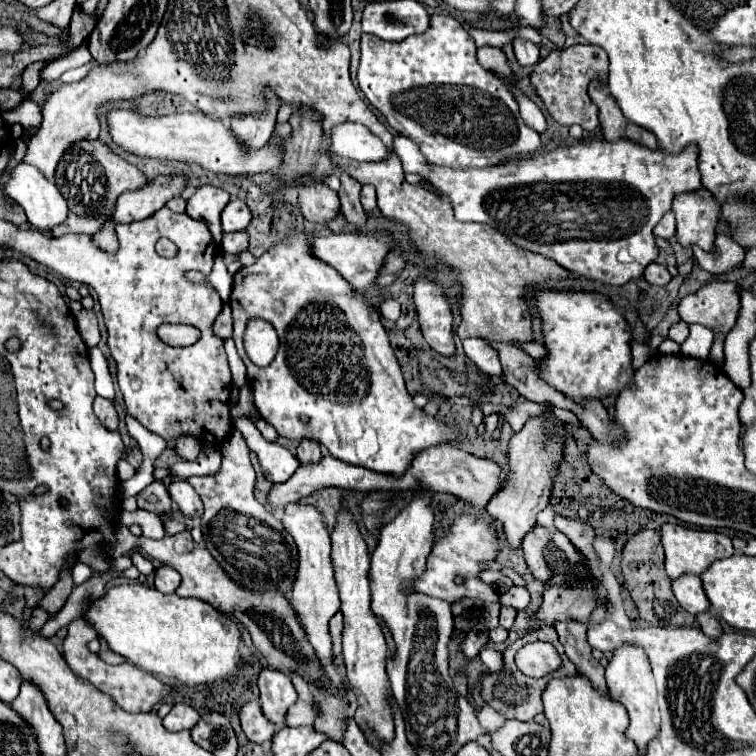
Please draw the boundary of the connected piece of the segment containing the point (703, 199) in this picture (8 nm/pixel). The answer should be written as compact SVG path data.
M698 188L696 192L678 194L672 210L676 214L676 240L680 246L700 246L706 252L714 250L720 208L708 190Z

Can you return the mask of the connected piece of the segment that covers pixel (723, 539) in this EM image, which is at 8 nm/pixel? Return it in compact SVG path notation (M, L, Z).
M662 524L660 538L662 538L664 552L666 552L666 572L672 580L676 580L680 574L700 576L714 560L728 558L734 554L730 538L726 534L712 532L712 530L696 530L696 528L686 528L680 524Z

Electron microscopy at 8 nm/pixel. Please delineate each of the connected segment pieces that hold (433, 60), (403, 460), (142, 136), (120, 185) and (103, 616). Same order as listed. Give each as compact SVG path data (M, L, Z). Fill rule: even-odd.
M434 14L424 34L412 34L400 42L362 34L362 58L358 86L364 96L386 116L388 124L418 144L426 162L448 168L488 168L508 160L526 158L542 148L540 134L524 124L518 104L506 86L476 60L474 40L452 16Z
M304 234L292 236L264 252L254 266L240 268L234 274L230 294L234 318L232 338L248 368L248 384L254 396L254 406L260 416L284 438L312 438L326 446L334 458L366 466L376 472L400 476L416 452L456 440L460 436L454 428L436 420L434 416L422 414L422 410L412 404L412 396L406 392L402 370L380 322L380 314L336 270L310 254L310 240L312 238ZM254 316L270 322L280 338L280 350L266 368L252 364L242 346L244 326L248 318Z
M110 108L106 114L108 132L116 146L126 152L142 158L168 158L188 164L200 164L212 172L224 174L254 174L254 172L272 172L280 166L282 146L270 148L268 144L256 152L244 152L244 146L230 134L230 130L214 118L204 114L172 114L172 116L142 116L134 110Z
M100 140L92 142L76 142L68 154L60 160L56 168L56 186L64 200L68 202L68 210L72 214L84 218L98 218L110 214L116 198L126 190L140 190L146 186L146 176L136 166L128 164L120 156L116 156L106 144Z
M124 582L108 588L100 598L88 598L88 608L84 610L82 618L96 630L98 638L106 640L112 652L124 656L126 662L160 678L174 678L182 684L196 686L230 680L236 674L236 664L240 658L238 626L232 618L222 616L202 600L180 598L178 594L162 594L146 584Z

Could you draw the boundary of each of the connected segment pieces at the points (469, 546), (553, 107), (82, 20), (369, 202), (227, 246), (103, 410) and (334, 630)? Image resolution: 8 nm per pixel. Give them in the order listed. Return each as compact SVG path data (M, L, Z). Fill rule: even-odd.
M460 516L452 528L448 530L446 538L442 538L430 552L428 562L426 562L426 572L412 584L412 588L416 592L426 592L432 594L436 598L442 598L446 602L454 602L460 596L468 596L468 598L480 598L480 600L488 600L488 602L496 602L498 600L498 592L494 588L490 588L488 584L484 584L482 580L478 580L478 564L482 560L494 560L494 554L498 550L496 538L494 538L494 530L490 530L486 524L482 524L480 520L474 520L470 516ZM456 576L464 578L464 584L456 584Z
M574 44L570 48L554 50L540 60L530 74L530 82L544 102L548 114L562 126L580 124L586 132L598 128L598 108L588 98L588 84L592 78L602 82L608 78L608 56L600 46L592 44Z
M76 8L74 16L72 16L72 22L70 22L70 44L68 44L66 52L72 50L72 48L76 48L76 46L80 46L80 42L86 36L90 36L90 32L92 32L94 26L96 26L96 18L94 16L86 16L86 14L82 14Z
M372 186L362 188L362 206L366 212L372 212L376 208L376 192Z
M232 232L232 234L224 234L222 242L220 242L222 252L226 254L240 254L248 248L248 234L246 232Z
M96 396L96 400L94 400L94 414L98 416L98 420L106 428L110 428L110 430L116 430L118 428L118 412L116 412L114 404L108 398Z
M338 612L330 620L330 634L332 634L332 642L334 642L334 658L342 666L342 658L340 658L340 632L342 632L342 614Z

